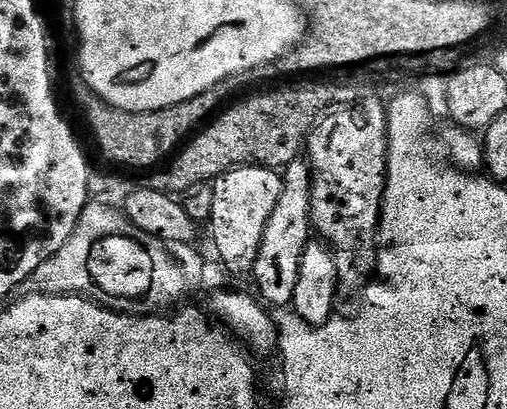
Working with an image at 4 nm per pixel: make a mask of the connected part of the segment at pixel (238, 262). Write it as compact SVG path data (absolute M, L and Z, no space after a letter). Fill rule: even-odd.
M238 166L227 174L221 174L212 183L212 212L208 229L214 246L218 249L218 258L234 274L253 271L256 260L260 256L260 244L264 240L264 228L268 224L268 216L272 216L276 208L276 200L280 200L282 191L282 174L268 166Z

